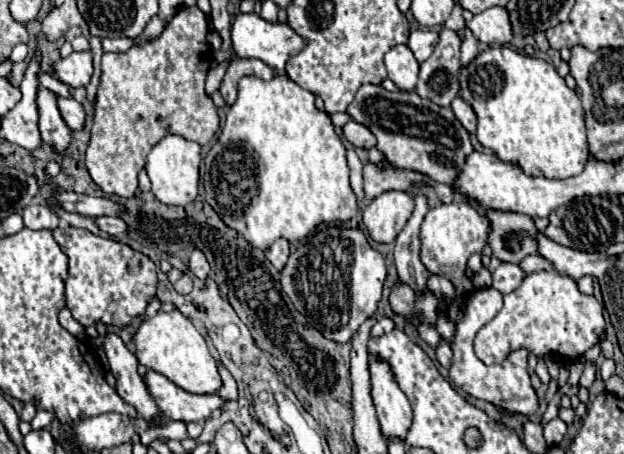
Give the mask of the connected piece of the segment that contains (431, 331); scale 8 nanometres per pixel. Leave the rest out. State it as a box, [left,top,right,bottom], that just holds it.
[416,321,440,347]

